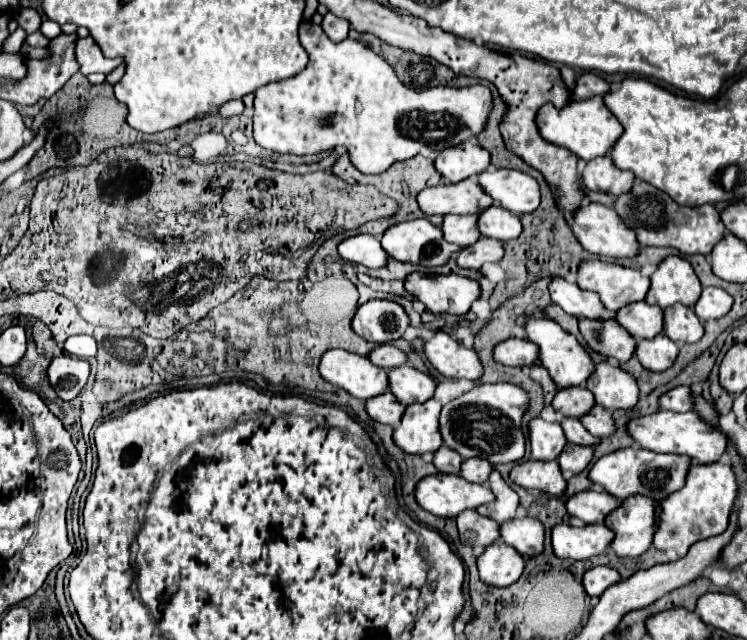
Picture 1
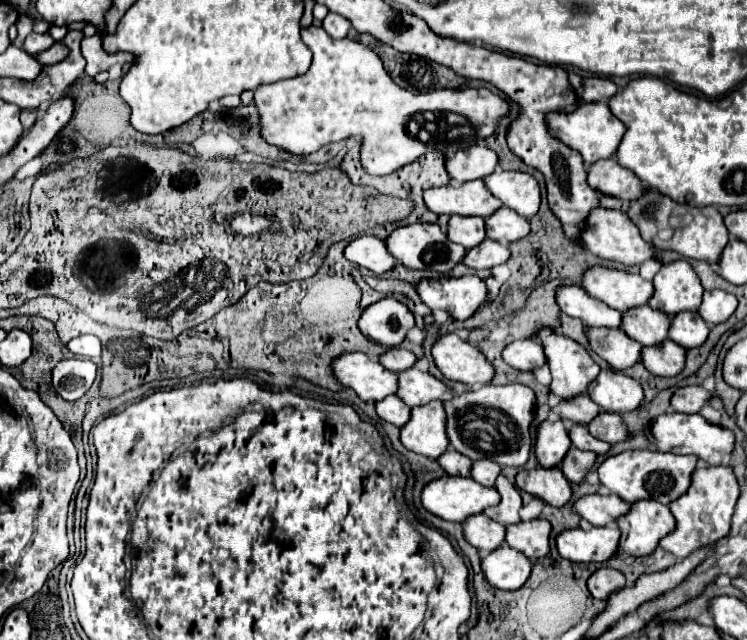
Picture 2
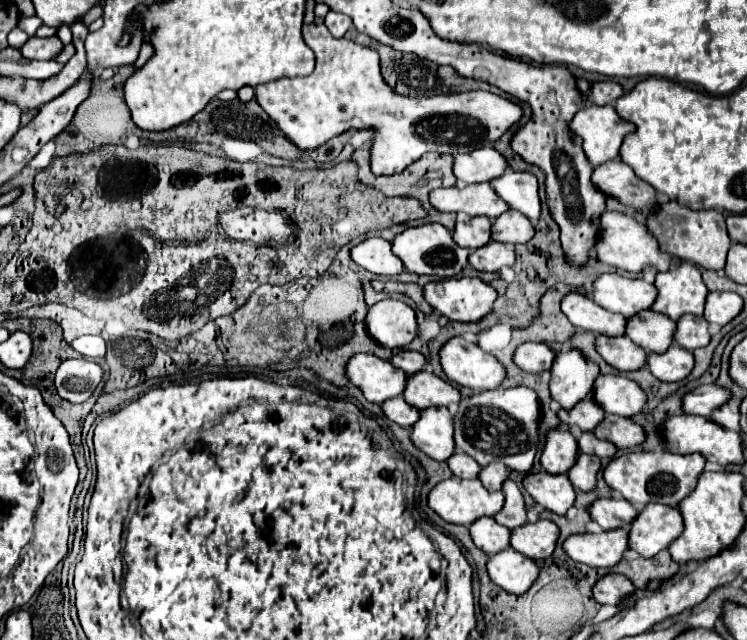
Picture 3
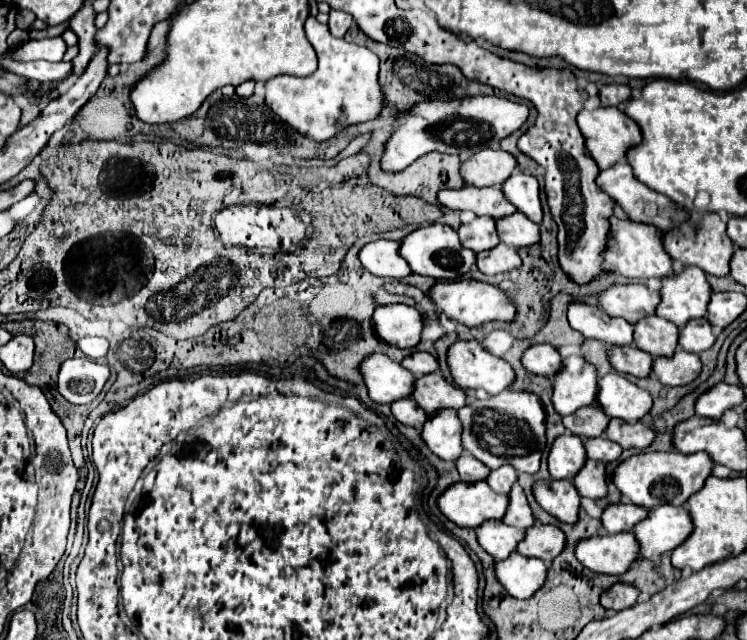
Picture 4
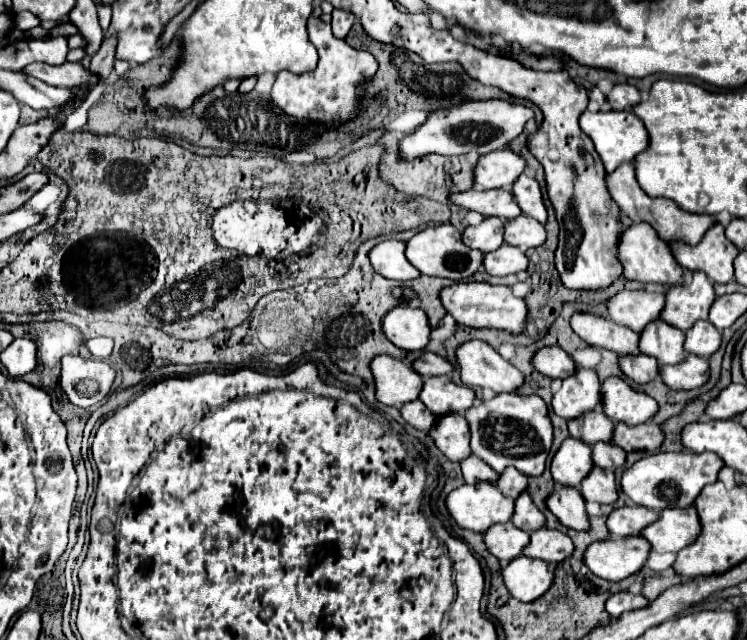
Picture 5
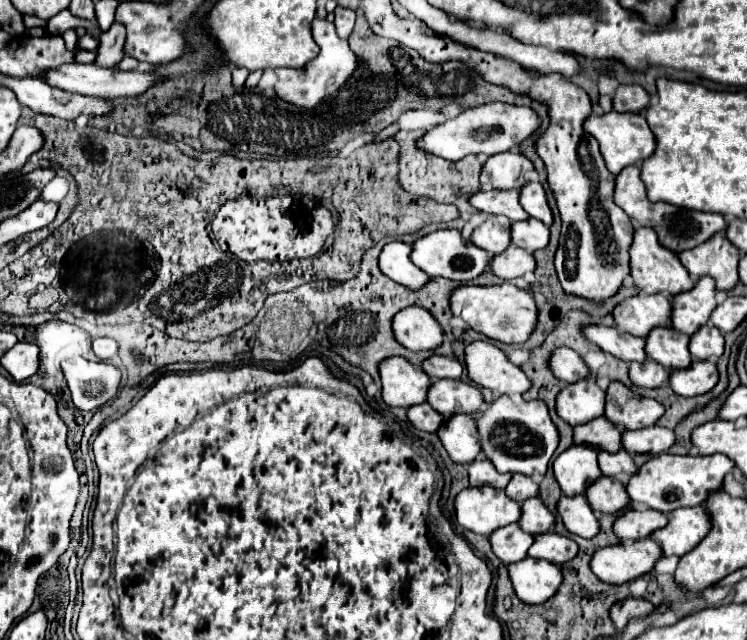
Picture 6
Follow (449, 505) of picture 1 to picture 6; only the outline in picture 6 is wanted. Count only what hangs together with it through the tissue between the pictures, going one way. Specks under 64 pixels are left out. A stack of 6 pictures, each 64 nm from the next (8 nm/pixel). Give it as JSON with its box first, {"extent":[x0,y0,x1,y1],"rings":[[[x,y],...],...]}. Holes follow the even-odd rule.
{"extent":[456,488,520,536],"rings":[[[466,488],[456,496],[458,524],[482,536],[518,522],[520,514],[520,504],[498,488]]]}

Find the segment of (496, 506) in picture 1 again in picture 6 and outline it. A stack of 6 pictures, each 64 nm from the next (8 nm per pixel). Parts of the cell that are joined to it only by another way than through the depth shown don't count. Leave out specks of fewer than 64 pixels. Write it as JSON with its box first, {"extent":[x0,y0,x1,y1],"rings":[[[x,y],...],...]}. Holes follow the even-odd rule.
{"extent":[520,498,556,536],"rings":[[[540,498],[526,500],[522,504],[522,512],[524,512],[524,516],[520,518],[520,528],[524,532],[530,532],[532,536],[538,536],[538,534],[546,534],[546,532],[554,530],[556,516],[542,504]]]}

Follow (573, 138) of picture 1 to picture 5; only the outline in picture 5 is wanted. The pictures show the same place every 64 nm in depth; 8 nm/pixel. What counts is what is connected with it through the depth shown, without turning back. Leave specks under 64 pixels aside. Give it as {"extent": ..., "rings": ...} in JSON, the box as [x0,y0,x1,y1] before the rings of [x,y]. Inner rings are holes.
{"extent":[580,110,648,172],"rings":[[[586,110],[580,116],[580,128],[592,138],[596,152],[600,154],[606,172],[614,172],[622,162],[634,162],[634,158],[648,148],[648,130],[644,122],[630,110],[616,112],[616,110],[600,110],[600,112],[590,112]]]}

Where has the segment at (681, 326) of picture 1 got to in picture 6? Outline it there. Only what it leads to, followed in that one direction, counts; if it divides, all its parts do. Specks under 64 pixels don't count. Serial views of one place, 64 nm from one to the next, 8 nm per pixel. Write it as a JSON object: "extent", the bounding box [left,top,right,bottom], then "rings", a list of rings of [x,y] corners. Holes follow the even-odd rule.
{"extent":[690,324,724,360],"rings":[[[706,324],[696,332],[696,336],[690,338],[690,352],[694,360],[716,360],[724,354],[724,334],[712,326]]]}

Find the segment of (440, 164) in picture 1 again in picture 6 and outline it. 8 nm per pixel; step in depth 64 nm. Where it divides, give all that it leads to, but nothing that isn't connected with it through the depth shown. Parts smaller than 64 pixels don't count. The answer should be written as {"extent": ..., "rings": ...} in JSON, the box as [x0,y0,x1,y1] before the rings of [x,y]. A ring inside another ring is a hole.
{"extent":[482,152,534,190],"rings":[[[504,152],[490,156],[482,168],[482,190],[520,190],[526,184],[524,174],[534,170],[534,164],[520,152]]]}

